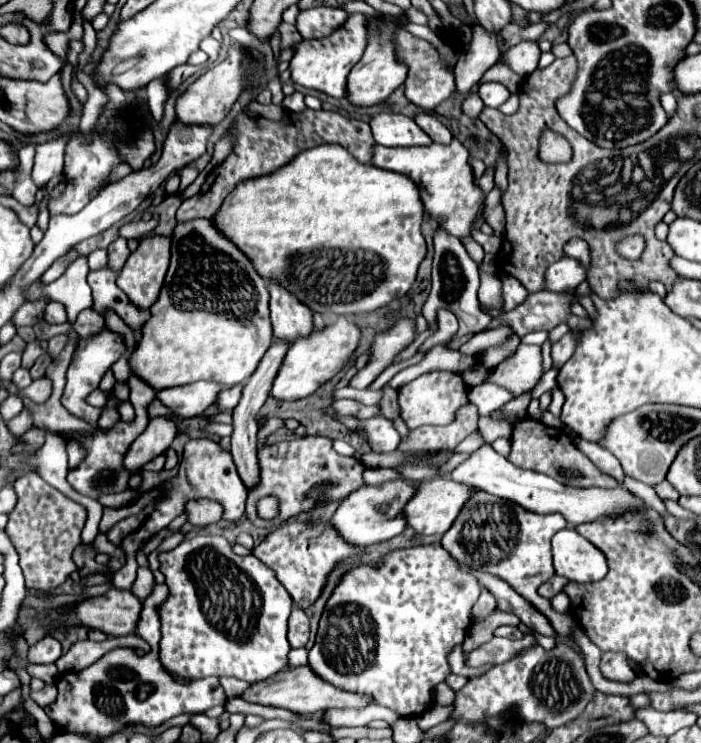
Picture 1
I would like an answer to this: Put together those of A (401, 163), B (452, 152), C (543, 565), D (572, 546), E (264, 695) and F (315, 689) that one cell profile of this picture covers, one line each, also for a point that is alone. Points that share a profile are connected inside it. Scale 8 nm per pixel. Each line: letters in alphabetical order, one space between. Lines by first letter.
A B
C
D
E F

